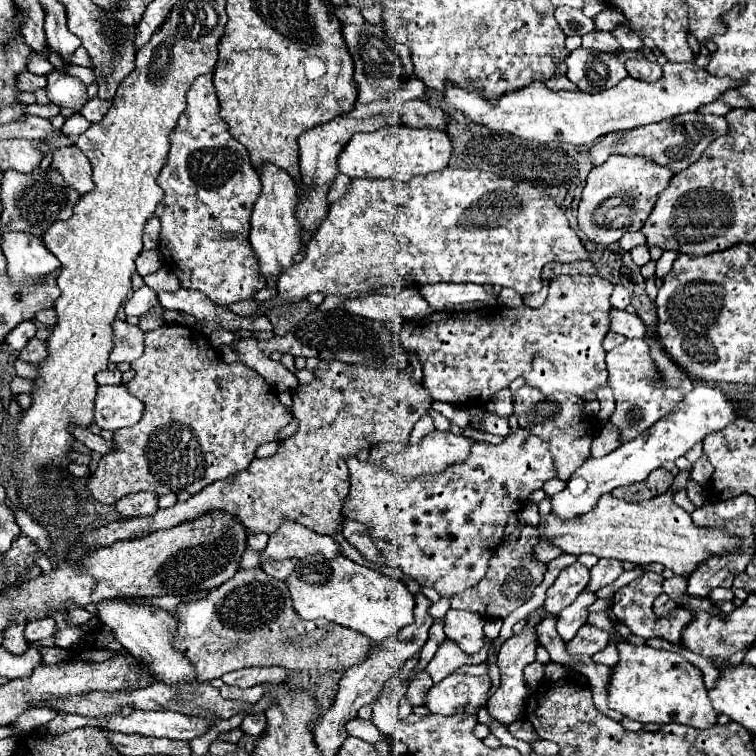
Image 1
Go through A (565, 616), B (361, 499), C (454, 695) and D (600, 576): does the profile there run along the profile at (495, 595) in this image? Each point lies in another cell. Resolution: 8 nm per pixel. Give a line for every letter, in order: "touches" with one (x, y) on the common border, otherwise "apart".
A: apart
B: touches (484, 575)
C: apart
D: apart

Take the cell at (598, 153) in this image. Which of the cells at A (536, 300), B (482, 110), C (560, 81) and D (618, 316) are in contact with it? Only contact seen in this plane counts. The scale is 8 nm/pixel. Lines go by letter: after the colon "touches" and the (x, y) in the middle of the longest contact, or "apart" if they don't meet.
A: apart
B: touches (645, 124)
C: apart
D: apart

